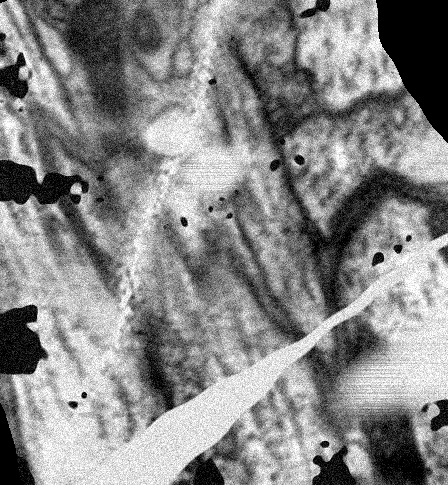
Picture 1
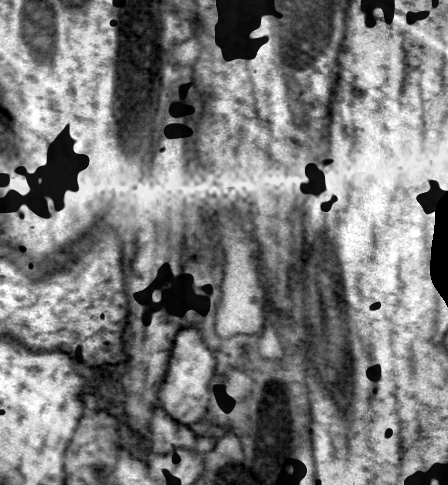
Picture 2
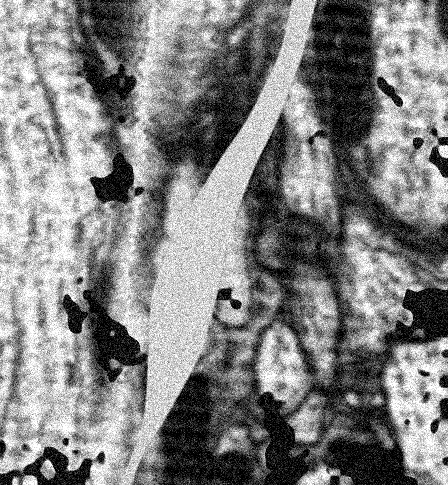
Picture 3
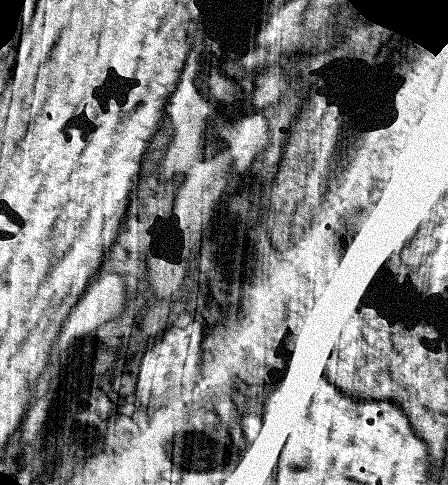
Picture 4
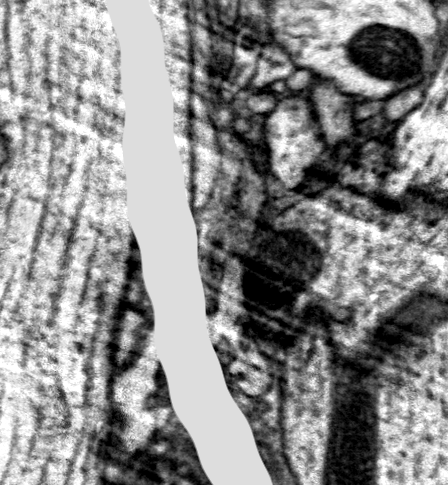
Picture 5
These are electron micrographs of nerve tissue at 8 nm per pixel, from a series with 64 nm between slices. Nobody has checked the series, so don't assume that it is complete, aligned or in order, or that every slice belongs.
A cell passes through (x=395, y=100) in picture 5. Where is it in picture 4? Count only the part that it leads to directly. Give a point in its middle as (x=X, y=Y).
(x=253, y=426)

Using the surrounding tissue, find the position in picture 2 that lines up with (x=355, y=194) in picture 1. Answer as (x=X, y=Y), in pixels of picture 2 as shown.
(x=66, y=289)

